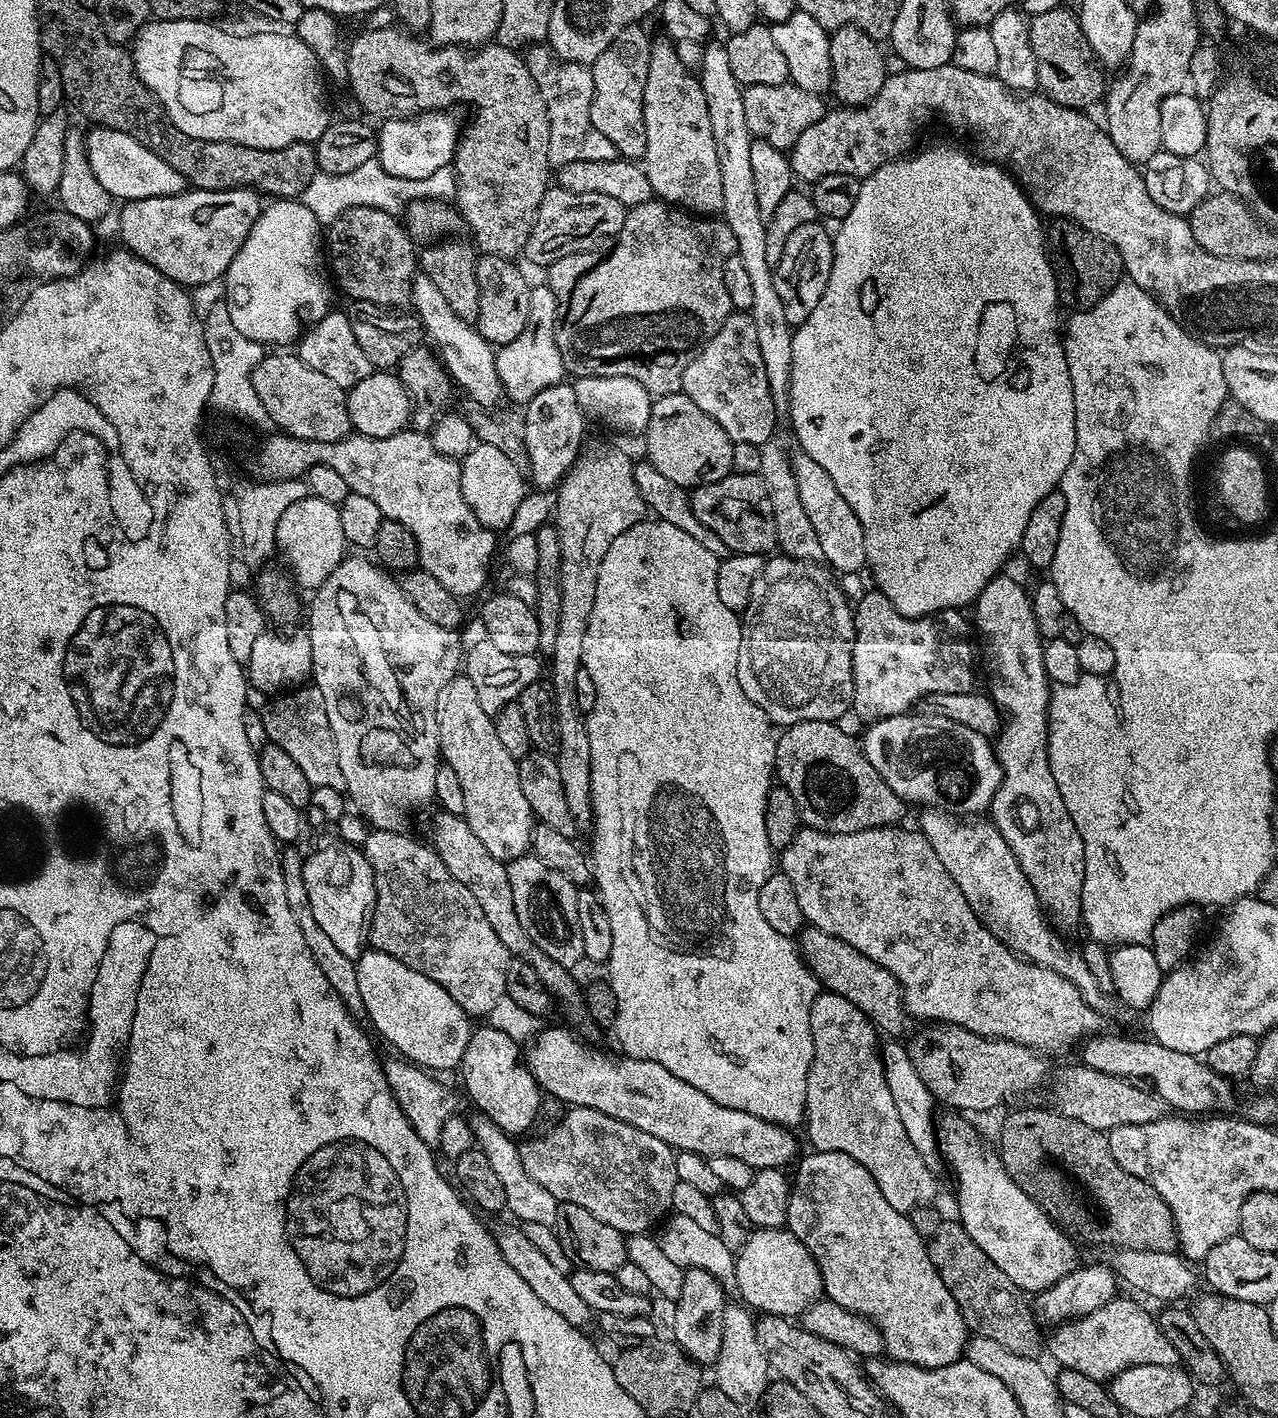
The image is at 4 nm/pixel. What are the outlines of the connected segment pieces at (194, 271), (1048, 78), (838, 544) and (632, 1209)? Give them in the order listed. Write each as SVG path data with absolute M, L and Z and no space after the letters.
M192 188L172 197L142 198L123 205L120 212L119 243L136 256L141 256L150 266L166 274L174 282L196 288L199 284L212 284L225 275L234 256L242 249L251 228L260 216L261 197L250 188L224 189L212 192L208 188Z
M1055 8L1047 14L1031 17L1028 21L1034 58L1038 62L1038 88L1043 95L1062 106L1088 110L1091 104L1099 105L1105 99L1106 72L1086 42L1086 34L1077 13L1067 12L1066 8Z
M799 448L789 453L791 469L794 470L794 478L801 495L802 506L805 507L806 516L813 523L814 532L818 542L821 543L823 561L835 572L852 574L867 565L865 558L865 535L862 534L862 526L858 516L850 508L830 474L811 458L805 451Z
M575 1106L569 1107L566 1114L548 1130L541 1140L523 1141L520 1157L522 1166L526 1166L526 1174L530 1174L538 1186L550 1190L558 1202L582 1206L582 1210L590 1210L594 1218L602 1218L606 1226L614 1226L614 1230L625 1234L647 1233L648 1227L657 1219L656 1224L672 1208L677 1181L676 1152L666 1142L598 1110Z

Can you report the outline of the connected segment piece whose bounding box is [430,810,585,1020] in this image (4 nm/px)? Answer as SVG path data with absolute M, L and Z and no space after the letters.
M443 810L437 811L437 813L432 820L430 847L436 851L438 858L442 858L446 870L450 870L450 874L454 874L454 878L458 878L458 882L462 882L462 886L466 886L466 890L470 890L470 894L474 894L474 898L478 898L478 906L482 906L482 914L486 918L486 922L490 922L494 934L498 934L502 946L506 946L509 957L534 966L542 986L559 1003L560 1000L564 1003L570 1019L576 1020L579 1016L583 1017L585 1010L582 984L572 977L573 973L564 965L554 962L554 958L550 958L548 954L542 954L542 950L538 950L538 946L534 946L530 934L526 934L517 912L514 911L514 894L510 891L507 863L494 858L494 854L490 854L490 850L486 850L486 846L478 839L478 834L474 834L474 830L470 830L468 821L463 816L455 816Z

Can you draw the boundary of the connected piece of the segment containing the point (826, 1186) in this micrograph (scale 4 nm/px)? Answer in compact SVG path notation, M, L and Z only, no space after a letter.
M815 1150L809 1153L795 1165L796 1177L793 1175L790 1180L786 1227L816 1259L824 1283L823 1295L838 1302L838 1306L846 1306L846 1310L854 1310L854 1314L868 1317L882 1334L884 1352L893 1360L923 1368L941 1368L961 1359L970 1329L958 1310L958 1302L954 1302L950 1290L946 1290L946 1282L934 1270L934 1262L930 1262L925 1237L914 1230L905 1213L894 1210L882 1198L882 1190L878 1190L878 1182L874 1182L870 1170L854 1162L850 1154Z

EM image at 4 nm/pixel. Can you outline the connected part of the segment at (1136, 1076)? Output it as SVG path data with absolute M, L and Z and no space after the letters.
M1097 1034L1083 1041L1079 1059L1086 1067L1122 1078L1147 1092L1157 1092L1169 1109L1180 1114L1212 1114L1215 1108L1224 1108L1231 1102L1233 1085L1214 1074L1200 1056L1170 1050L1151 1038L1126 1040L1122 1036L1104 1035Z

